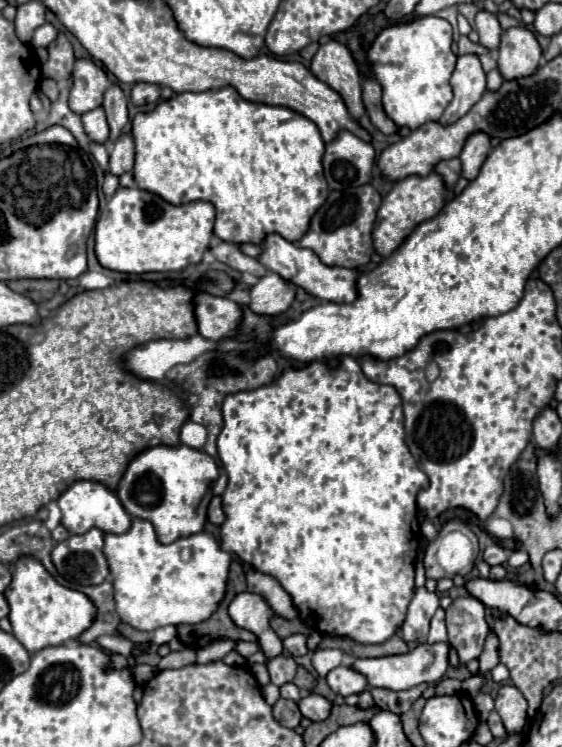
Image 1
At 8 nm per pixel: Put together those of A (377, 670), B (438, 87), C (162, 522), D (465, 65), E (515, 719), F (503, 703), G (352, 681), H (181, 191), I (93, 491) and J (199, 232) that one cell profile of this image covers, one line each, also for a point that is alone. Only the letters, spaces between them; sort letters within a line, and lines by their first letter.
A
B
C
D
E F
G
H
I
J

